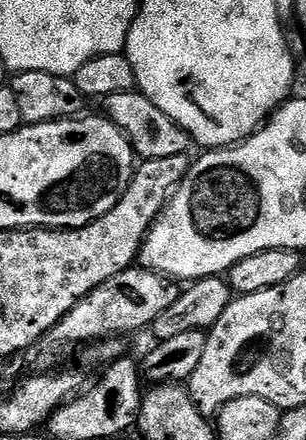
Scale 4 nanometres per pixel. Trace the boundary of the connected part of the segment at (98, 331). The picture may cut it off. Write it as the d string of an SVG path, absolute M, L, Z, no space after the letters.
M131 267L120 271L120 275L112 275L108 283L100 283L96 291L92 291L56 327L46 332L40 342L40 348L46 353L54 353L61 345L70 345L73 341L90 341L97 343L103 339L114 339L118 333L134 333L137 329L149 330L154 320L167 307L176 303L179 286L169 277L155 273L149 267Z

